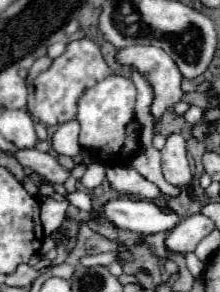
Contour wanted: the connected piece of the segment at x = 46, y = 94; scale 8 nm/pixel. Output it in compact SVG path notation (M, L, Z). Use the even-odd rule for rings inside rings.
M75 39L69 41L65 47L65 53L49 65L43 73L37 75L37 79L31 85L29 99L27 99L27 109L29 113L45 123L45 125L61 125L77 115L77 105L81 95L91 89L95 83L103 81L107 77L107 65L101 57L99 47L91 39Z

